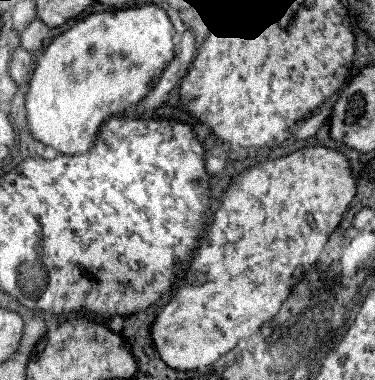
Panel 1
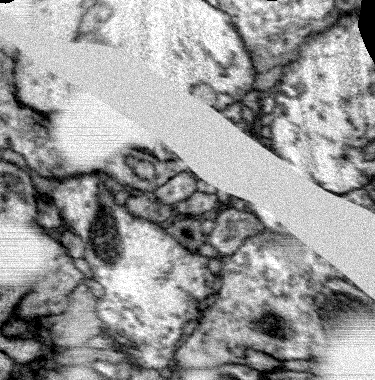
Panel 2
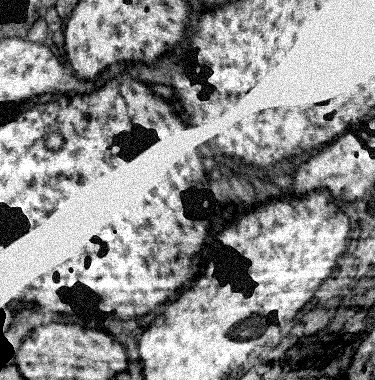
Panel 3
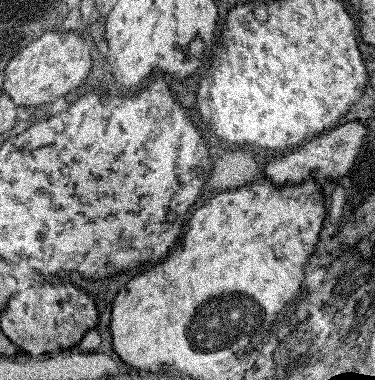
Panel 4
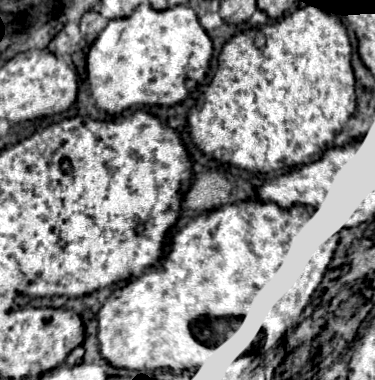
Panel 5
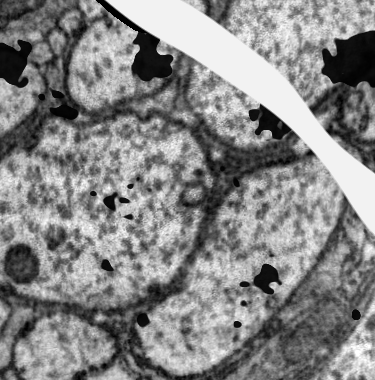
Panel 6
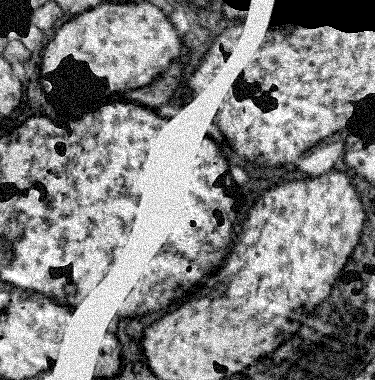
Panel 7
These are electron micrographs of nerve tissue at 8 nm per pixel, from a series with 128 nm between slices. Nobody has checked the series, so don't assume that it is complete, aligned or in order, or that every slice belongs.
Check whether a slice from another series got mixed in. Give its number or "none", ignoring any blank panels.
2

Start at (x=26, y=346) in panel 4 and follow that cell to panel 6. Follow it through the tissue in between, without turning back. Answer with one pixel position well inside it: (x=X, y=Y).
(x=56, y=348)

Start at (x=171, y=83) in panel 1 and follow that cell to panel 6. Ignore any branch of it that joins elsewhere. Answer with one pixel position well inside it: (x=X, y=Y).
(x=163, y=103)

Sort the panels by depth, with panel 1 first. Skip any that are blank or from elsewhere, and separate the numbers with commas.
1, 7, 6, 3, 5, 4

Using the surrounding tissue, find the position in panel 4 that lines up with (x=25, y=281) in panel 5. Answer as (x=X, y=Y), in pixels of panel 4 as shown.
(x=39, y=256)

